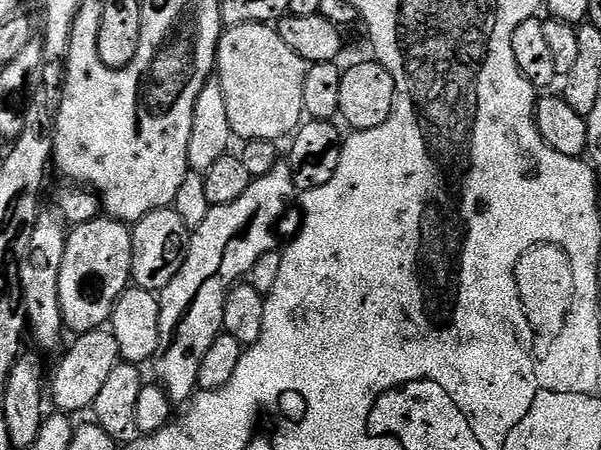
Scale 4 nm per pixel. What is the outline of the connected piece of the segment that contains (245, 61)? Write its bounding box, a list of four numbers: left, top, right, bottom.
[219,24,307,140]

